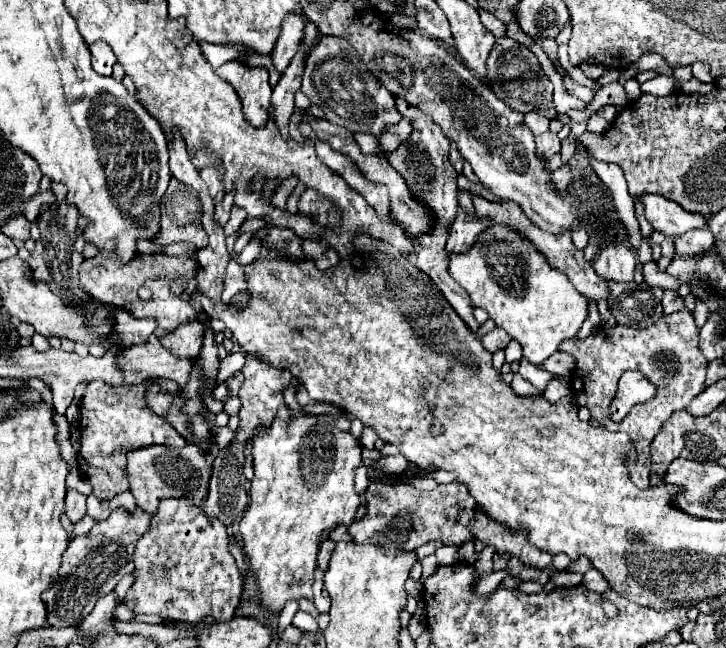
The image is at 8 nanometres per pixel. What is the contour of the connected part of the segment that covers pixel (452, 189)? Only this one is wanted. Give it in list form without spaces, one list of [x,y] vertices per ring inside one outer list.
[[[396,97],[396,109],[408,121],[412,121],[412,139],[408,139],[408,143],[404,143],[404,147],[398,147],[396,153],[390,153],[388,161],[392,165],[396,165],[400,175],[404,175],[406,183],[410,185],[412,195],[416,195],[418,199],[424,199],[426,203],[432,203],[432,209],[442,219],[442,223],[452,223],[456,217],[456,211],[458,211],[458,201],[456,201],[456,193],[458,193],[456,175],[458,173],[454,171],[454,167],[448,159],[450,141],[440,131],[440,127],[432,119],[428,119],[428,115],[424,115],[420,109],[416,109],[408,101]]]

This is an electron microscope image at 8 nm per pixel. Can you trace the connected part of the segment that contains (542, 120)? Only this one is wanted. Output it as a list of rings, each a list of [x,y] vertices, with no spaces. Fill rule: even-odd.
[[[528,113],[526,115],[526,125],[534,131],[534,135],[540,135],[544,131],[548,131],[548,125],[550,125],[550,119],[540,115],[540,113]]]

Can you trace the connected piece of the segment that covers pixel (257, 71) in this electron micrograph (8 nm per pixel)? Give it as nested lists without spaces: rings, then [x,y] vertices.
[[[228,61],[216,73],[236,89],[242,101],[244,117],[250,119],[250,123],[256,127],[264,125],[268,119],[272,93],[272,87],[268,83],[268,69],[246,67],[238,61]]]

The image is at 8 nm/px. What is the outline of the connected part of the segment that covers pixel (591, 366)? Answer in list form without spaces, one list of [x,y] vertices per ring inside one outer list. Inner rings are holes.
[[[676,311],[670,315],[662,315],[654,325],[646,327],[646,329],[632,329],[632,327],[624,327],[624,325],[616,325],[612,329],[598,329],[598,333],[594,331],[590,337],[586,339],[566,339],[560,349],[572,353],[576,357],[576,401],[578,405],[588,407],[592,419],[596,419],[602,427],[608,427],[610,431],[626,431],[634,449],[636,449],[636,463],[630,465],[630,479],[640,487],[648,487],[648,475],[650,475],[650,443],[656,437],[656,433],[660,431],[660,427],[666,423],[666,419],[678,411],[684,409],[702,389],[704,389],[704,379],[706,379],[706,359],[702,355],[702,351],[698,349],[698,329],[694,325],[694,317],[692,313],[686,311]],[[626,369],[634,369],[644,373],[656,387],[658,393],[654,399],[642,403],[642,405],[634,405],[630,409],[630,413],[626,415],[624,421],[620,423],[612,423],[608,417],[608,405],[616,393],[618,387],[618,379]]]

